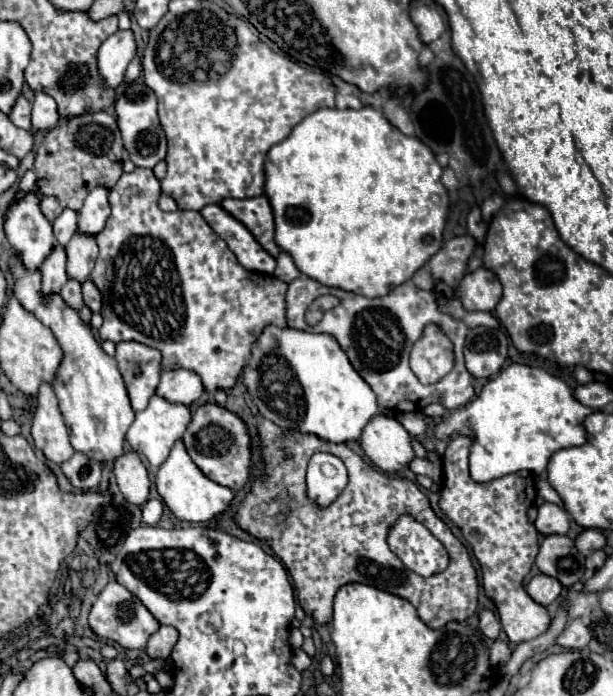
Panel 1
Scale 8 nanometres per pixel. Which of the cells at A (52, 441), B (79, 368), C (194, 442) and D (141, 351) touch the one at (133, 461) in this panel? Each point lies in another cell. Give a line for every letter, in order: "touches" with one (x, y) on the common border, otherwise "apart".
A: apart
B: touches (119, 456)
C: apart
D: apart

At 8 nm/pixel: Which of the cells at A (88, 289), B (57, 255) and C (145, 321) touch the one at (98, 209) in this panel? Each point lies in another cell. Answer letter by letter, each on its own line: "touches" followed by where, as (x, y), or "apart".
A: apart
B: apart
C: touches (109, 213)

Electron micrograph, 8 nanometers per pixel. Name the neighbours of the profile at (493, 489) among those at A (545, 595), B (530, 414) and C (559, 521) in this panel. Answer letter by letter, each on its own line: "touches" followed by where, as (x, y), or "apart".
A: touches (533, 599)
B: touches (468, 464)
C: touches (535, 527)

